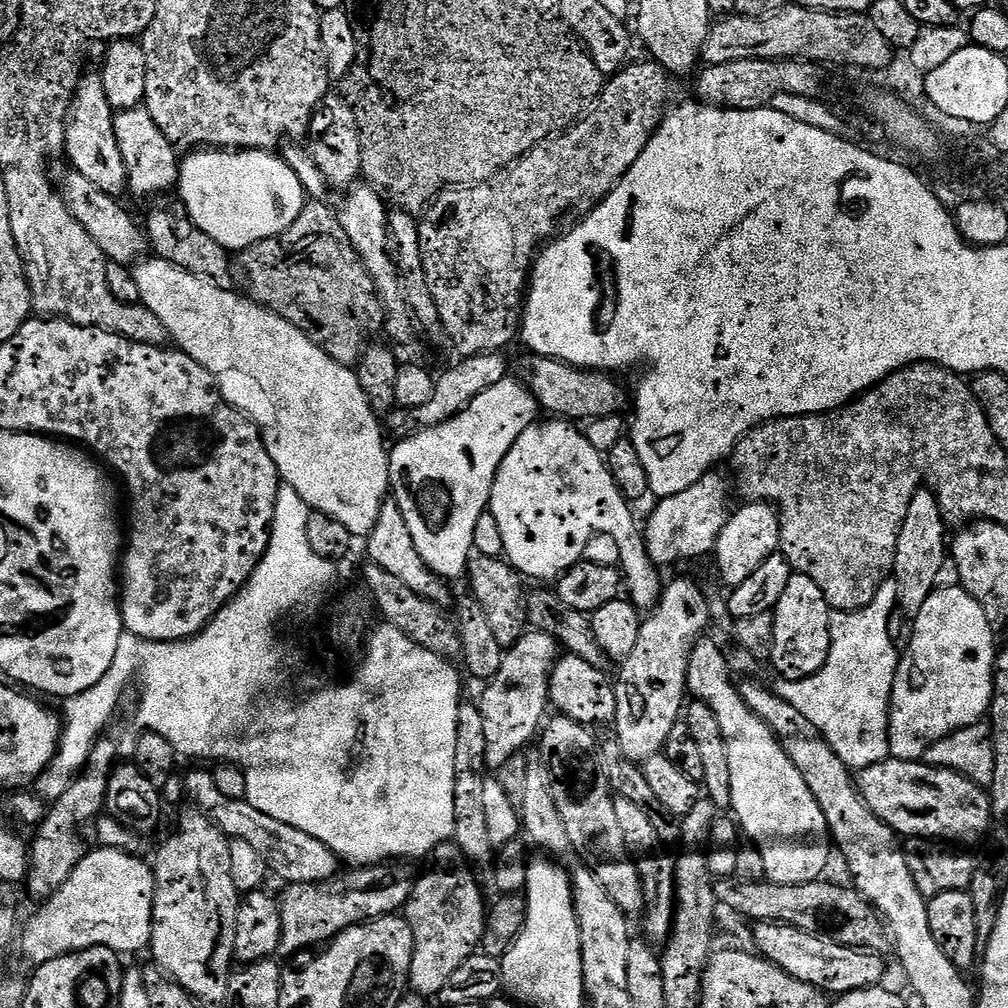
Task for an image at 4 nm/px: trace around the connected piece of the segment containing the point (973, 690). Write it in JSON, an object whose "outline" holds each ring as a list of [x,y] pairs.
{"outline":[[[937,587],[922,602],[922,610],[914,613],[912,637],[908,649],[903,649],[900,664],[894,674],[894,690],[889,703],[889,750],[891,759],[923,761],[926,750],[954,730],[979,724],[988,715],[992,701],[992,671],[998,651],[997,633],[990,626],[982,606],[970,598],[964,588]]]}

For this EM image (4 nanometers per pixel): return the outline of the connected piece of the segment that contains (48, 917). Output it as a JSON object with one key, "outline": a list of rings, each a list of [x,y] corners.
{"outline":[[[99,846],[93,847],[94,850],[85,851],[82,862],[78,862],[78,866],[74,866],[74,874],[70,874],[70,878],[66,878],[64,885],[49,896],[47,900],[39,905],[40,908],[28,921],[24,924],[24,933],[20,936],[20,948],[24,951],[24,956],[28,960],[33,960],[33,965],[44,964],[50,959],[58,958],[59,956],[69,955],[71,952],[81,952],[90,947],[109,947],[110,950],[117,954],[124,952],[140,952],[149,947],[152,943],[152,915],[154,914],[154,894],[156,893],[156,874],[151,863],[148,864],[144,860],[139,860],[139,855],[131,852],[123,852],[117,848],[102,848]]]}

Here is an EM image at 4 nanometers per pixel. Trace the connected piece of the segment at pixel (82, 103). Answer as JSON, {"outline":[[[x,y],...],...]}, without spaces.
{"outline":[[[88,74],[81,79],[68,110],[68,129],[64,143],[66,156],[72,159],[71,167],[82,178],[94,182],[98,190],[117,198],[123,197],[128,188],[126,162],[122,162],[122,150],[118,150],[118,138],[114,138],[114,109],[102,90],[102,78]]]}

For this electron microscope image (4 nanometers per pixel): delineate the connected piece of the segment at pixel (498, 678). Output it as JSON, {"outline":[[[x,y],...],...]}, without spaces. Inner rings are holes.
{"outline":[[[541,635],[539,639],[540,644],[533,646],[529,660],[527,639],[515,640],[511,648],[505,651],[498,674],[483,685],[484,693],[478,699],[478,707],[486,733],[486,762],[489,769],[501,768],[508,759],[514,758],[514,754],[524,752],[527,744],[537,739],[545,719],[544,711],[549,711],[548,679],[552,667],[556,665],[558,645],[551,636]]]}

